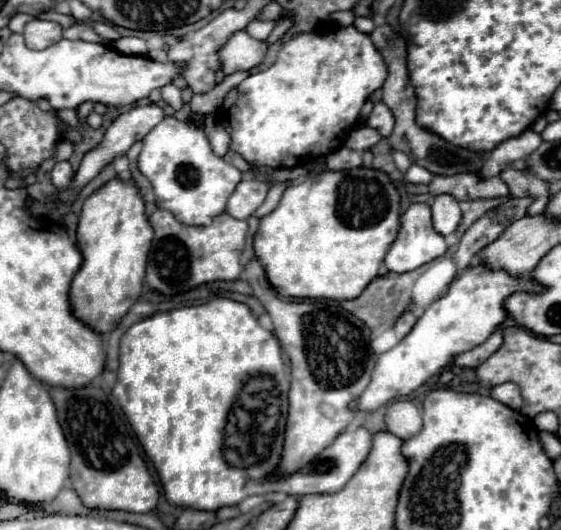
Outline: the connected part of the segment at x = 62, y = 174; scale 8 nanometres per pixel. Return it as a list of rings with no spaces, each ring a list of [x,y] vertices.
[[[57,162],[53,172],[51,172],[51,182],[57,190],[67,190],[73,180],[73,170],[69,162]]]

